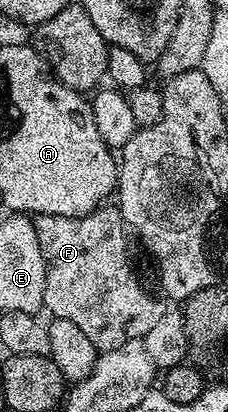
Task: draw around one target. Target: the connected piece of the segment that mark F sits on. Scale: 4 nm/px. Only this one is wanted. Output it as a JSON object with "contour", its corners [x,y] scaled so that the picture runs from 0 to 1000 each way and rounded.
{"contour":[[[461,495],[355,529],[162,519],[149,536],[167,592],[184,592],[184,621],[202,631],[193,738],[206,760],[219,757],[228,772],[307,777],[342,796],[360,796],[364,811],[430,854],[535,845],[535,835],[570,825],[632,823],[658,796],[706,777],[728,743],[614,687],[614,675],[579,648],[579,626],[561,619],[566,561],[522,507],[504,498]]]}

